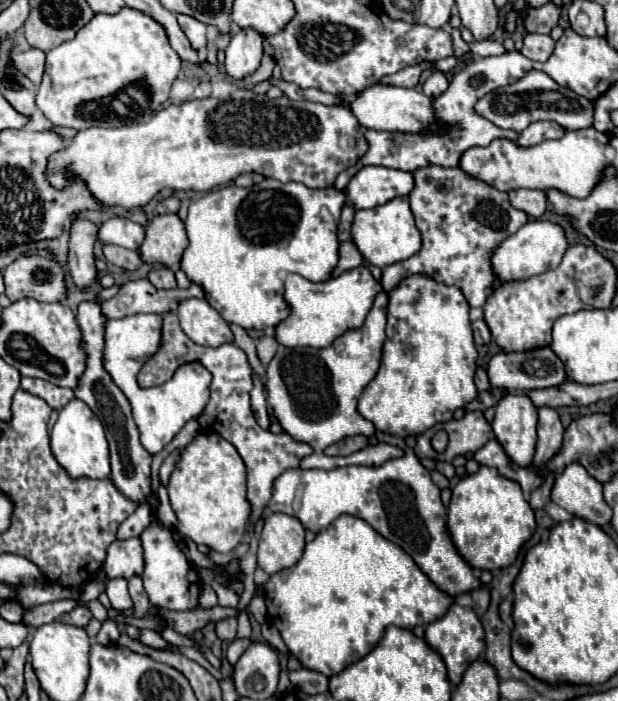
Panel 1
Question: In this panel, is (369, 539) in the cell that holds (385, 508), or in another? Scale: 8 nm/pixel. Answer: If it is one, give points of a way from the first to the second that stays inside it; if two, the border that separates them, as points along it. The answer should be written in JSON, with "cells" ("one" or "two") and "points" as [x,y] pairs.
{"cells":"two","points":[[335,521],[340,515],[345,514],[359,517],[366,521],[366,523],[369,523],[384,539],[389,539],[394,545],[398,545],[407,553]]}

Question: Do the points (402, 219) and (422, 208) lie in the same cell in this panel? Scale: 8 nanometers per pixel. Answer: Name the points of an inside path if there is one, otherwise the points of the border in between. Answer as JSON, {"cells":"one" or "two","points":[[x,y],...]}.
{"cells":"two","points":[[382,268],[398,263],[398,261],[409,259],[421,249],[422,238],[415,224],[408,196]]}

